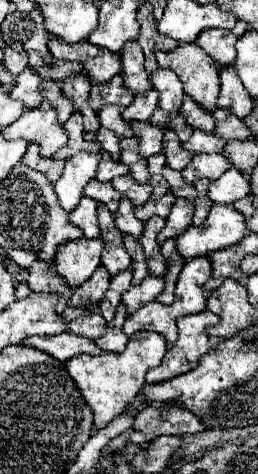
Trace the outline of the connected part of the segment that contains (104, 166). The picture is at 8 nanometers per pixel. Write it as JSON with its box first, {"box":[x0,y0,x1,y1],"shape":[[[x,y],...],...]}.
{"box":[94,154,128,182],"shape":[[[102,154],[102,160],[98,164],[94,180],[98,180],[98,182],[110,182],[112,178],[126,176],[126,174],[128,174],[128,166],[124,166],[122,162],[116,162],[112,158],[108,158],[108,154]]]}

